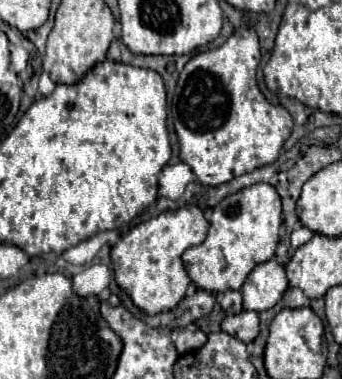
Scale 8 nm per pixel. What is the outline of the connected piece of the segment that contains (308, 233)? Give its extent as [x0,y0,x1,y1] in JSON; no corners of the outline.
[291,227,313,249]

